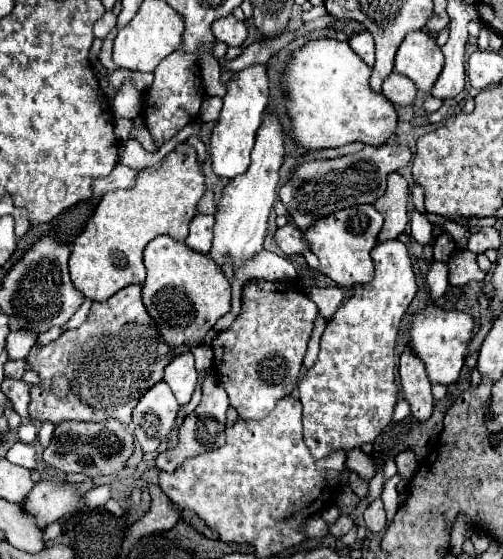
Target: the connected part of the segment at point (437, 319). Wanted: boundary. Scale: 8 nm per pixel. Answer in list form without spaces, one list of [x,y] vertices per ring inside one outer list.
[[[429,305],[423,313],[411,317],[405,339],[413,347],[417,357],[425,363],[431,383],[451,385],[459,379],[459,373],[465,365],[465,357],[469,353],[469,343],[475,335],[475,327],[477,327],[477,321],[469,313],[443,311],[435,305]]]

